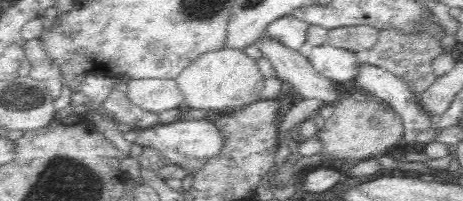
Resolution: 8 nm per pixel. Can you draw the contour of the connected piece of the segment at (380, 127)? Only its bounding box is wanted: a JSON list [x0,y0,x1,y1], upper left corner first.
[318,94,403,165]

